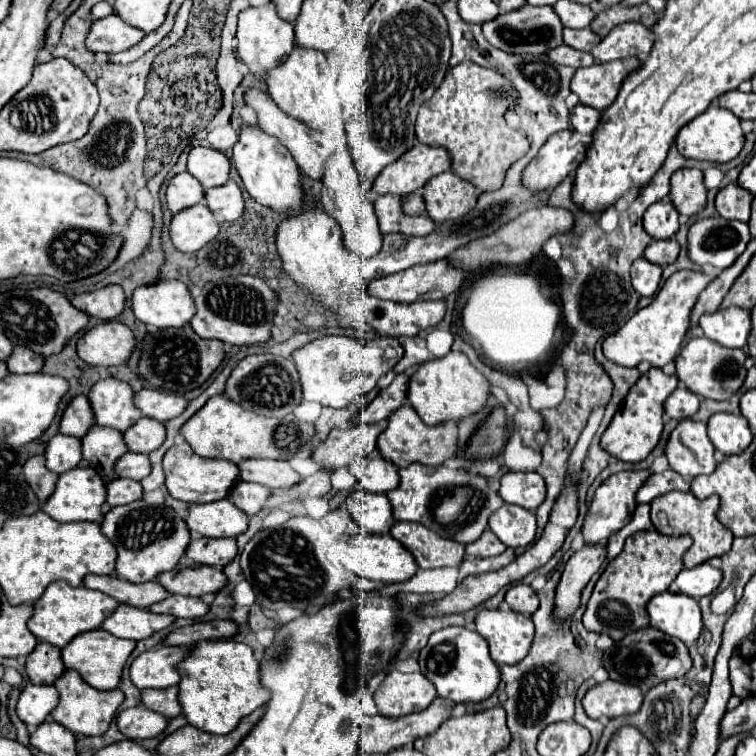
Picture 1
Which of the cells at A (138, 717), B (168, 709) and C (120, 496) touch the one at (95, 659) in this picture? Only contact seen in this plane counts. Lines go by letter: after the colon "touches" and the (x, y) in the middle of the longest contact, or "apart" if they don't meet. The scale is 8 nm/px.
A: apart
B: apart
C: apart

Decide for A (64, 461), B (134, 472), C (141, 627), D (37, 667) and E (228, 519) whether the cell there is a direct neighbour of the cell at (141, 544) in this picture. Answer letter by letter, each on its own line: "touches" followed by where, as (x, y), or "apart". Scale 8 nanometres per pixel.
A: apart
B: apart
C: apart
D: apart
E: touches (187, 525)

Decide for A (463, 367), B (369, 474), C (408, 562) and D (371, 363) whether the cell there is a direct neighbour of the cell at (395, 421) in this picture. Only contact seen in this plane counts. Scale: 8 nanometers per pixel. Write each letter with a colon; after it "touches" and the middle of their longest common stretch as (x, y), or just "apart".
A: touches (425, 422)
B: touches (390, 462)
C: apart
D: apart

